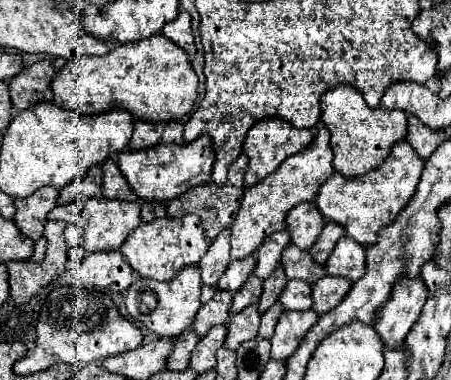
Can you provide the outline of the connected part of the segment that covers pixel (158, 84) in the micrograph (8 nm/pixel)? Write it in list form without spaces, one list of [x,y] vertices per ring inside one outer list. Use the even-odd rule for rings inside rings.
[[[163,34],[113,48],[107,56],[71,58],[53,78],[53,102],[79,114],[111,108],[129,110],[139,120],[169,122],[189,114],[197,102],[197,74],[185,54]]]

